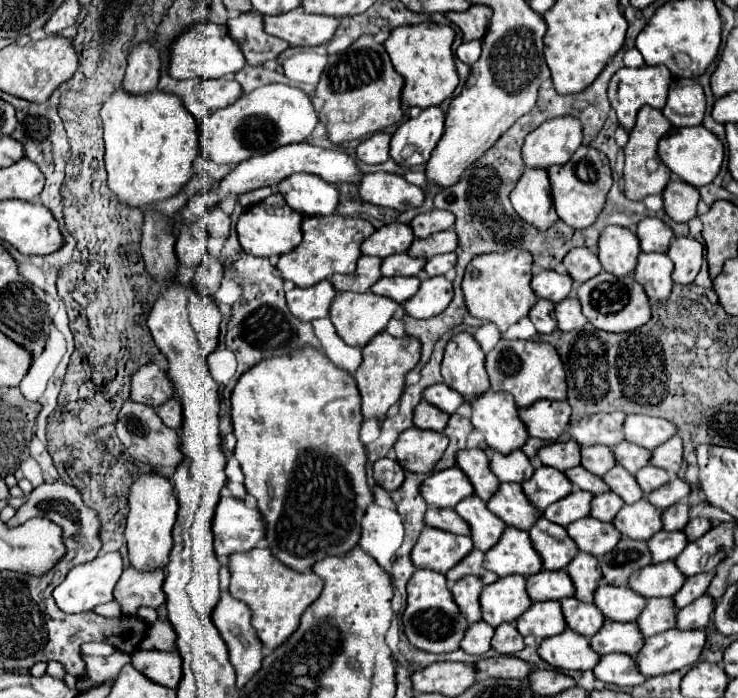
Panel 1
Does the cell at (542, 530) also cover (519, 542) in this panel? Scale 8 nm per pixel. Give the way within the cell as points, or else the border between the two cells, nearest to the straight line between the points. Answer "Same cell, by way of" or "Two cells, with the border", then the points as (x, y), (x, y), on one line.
Two cells, with the border (528, 531), (529, 538), (533, 543), (533, 548), (535, 548), (537, 554), (539, 554), (544, 569)

